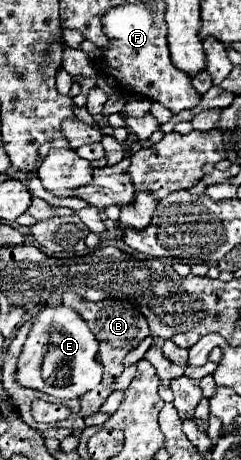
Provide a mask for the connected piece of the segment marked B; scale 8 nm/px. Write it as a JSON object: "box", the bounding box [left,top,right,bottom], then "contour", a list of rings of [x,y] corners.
{"box":[63,293,149,417],"contour":[[[65,293],[63,295],[63,303],[71,305],[81,317],[83,321],[91,327],[93,335],[99,341],[99,361],[103,363],[103,379],[99,383],[99,387],[95,387],[93,391],[85,393],[81,397],[81,417],[89,417],[93,415],[103,403],[105,399],[111,395],[111,383],[117,375],[123,373],[123,357],[137,347],[137,343],[141,343],[145,337],[149,337],[149,327],[147,327],[147,319],[139,313],[137,307],[133,307],[129,301],[119,301],[119,299],[103,299],[97,303],[89,303],[89,301],[75,301],[73,293]]]}

